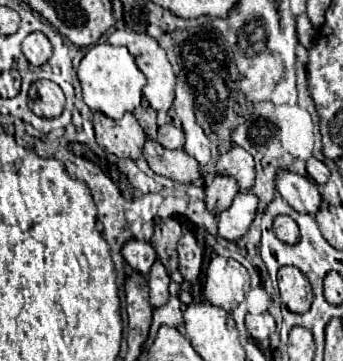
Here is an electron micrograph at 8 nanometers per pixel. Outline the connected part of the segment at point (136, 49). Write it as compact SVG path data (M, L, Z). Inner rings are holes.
M125 27L115 29L109 35L109 43L129 49L139 71L147 77L143 89L145 99L155 111L167 113L175 101L175 73L157 41L147 33L135 33L130 27Z

